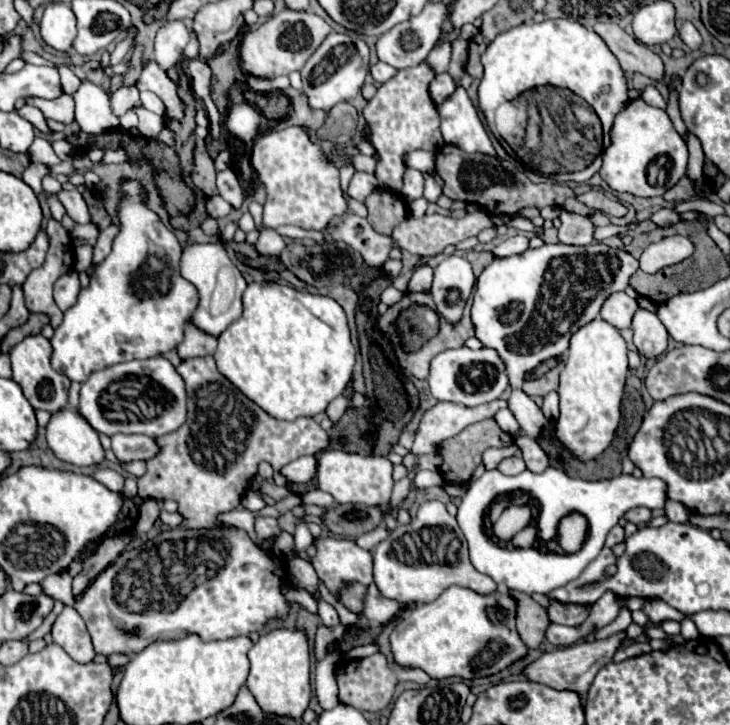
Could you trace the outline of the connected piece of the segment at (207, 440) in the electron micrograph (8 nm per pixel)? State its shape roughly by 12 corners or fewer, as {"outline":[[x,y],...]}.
{"outline":[[188,358],[184,426],[156,438],[144,500],[184,528],[234,510],[274,472],[328,448],[312,418],[282,422]]}

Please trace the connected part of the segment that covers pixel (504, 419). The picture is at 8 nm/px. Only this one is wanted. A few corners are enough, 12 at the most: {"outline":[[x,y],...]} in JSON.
{"outline":[[508,408],[496,412],[494,420],[512,436],[520,432],[514,414]]}

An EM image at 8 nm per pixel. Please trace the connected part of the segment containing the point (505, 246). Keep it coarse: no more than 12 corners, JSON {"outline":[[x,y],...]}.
{"outline":[[522,234],[506,238],[492,252],[506,258],[522,254],[528,248],[528,238]]}

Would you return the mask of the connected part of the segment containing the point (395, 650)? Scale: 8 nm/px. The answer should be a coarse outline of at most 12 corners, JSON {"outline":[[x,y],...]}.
{"outline":[[450,586],[406,610],[394,660],[430,678],[526,656],[516,598]]}

